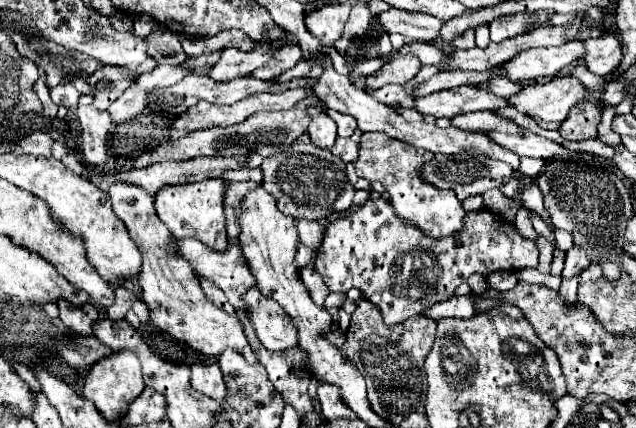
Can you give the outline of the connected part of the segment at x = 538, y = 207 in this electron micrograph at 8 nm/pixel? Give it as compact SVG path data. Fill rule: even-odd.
M530 183L530 185L526 185L526 187L522 189L520 201L522 201L522 205L524 205L526 209L532 209L532 211L536 211L538 215L542 215L544 221L554 229L554 225L550 223L550 217L546 215L546 209L544 209L544 203L542 203L542 193L540 193L540 189L538 189L534 183Z

